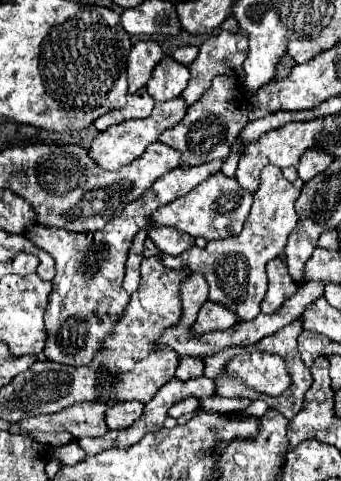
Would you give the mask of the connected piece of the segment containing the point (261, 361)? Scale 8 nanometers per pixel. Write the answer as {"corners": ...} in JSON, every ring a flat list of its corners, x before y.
{"corners":[[270,352,234,356,226,364,224,374,242,380,248,388,266,396,280,396,290,386,286,362,282,360,282,356]]}

